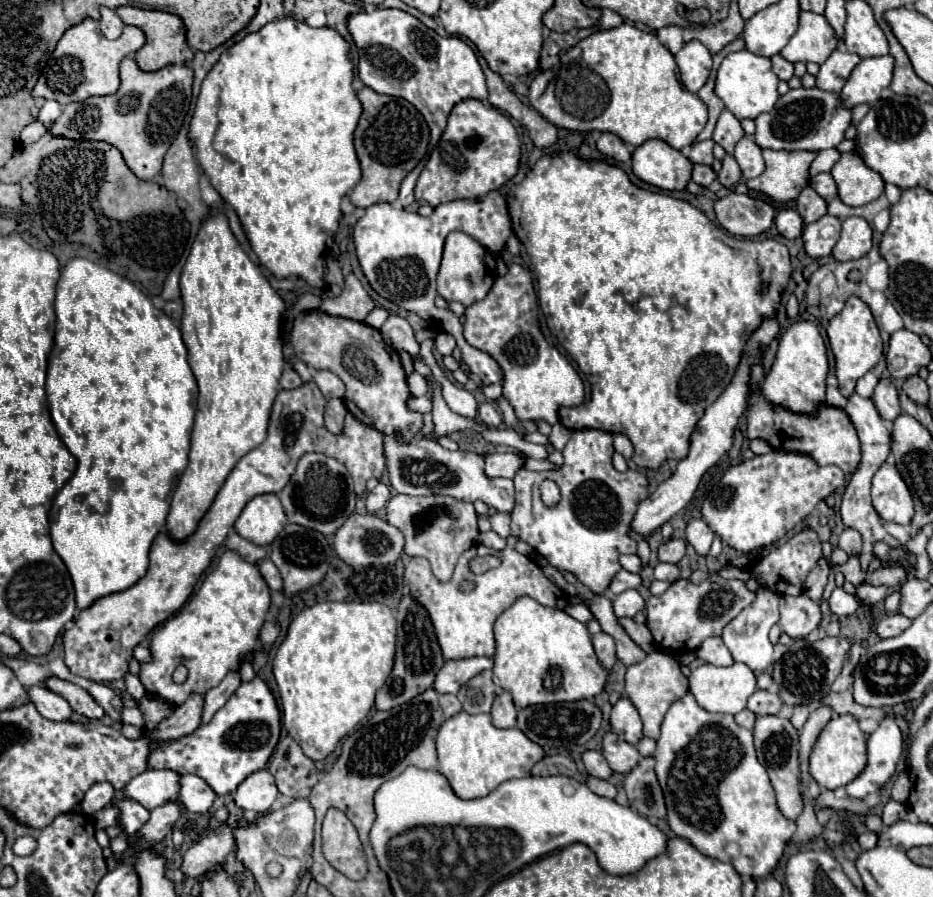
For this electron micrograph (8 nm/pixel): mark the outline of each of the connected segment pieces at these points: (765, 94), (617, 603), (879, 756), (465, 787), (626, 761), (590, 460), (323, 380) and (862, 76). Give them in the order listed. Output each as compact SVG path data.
M748 49L730 53L718 67L716 73L716 85L714 93L722 99L726 109L736 117L736 119L756 119L760 113L770 111L776 101L778 101L778 77L772 71L772 63L768 57L754 55Z
M626 589L624 593L616 595L616 599L612 601L612 609L618 619L634 617L638 611L644 609L644 599L636 589Z
M886 717L868 737L868 765L852 783L846 785L846 793L854 799L864 799L866 795L878 791L896 773L900 757L902 733L896 721Z
M458 713L446 719L438 731L438 771L448 779L460 799L486 797L500 783L514 777L528 777L530 769L544 759L544 749L530 741L520 729L498 729L490 723L490 715Z
M612 731L604 735L602 753L604 753L604 759L608 761L610 769L616 771L616 773L632 771L638 765L638 761L642 759L642 755L638 753L638 749L634 745L622 741Z
M582 429L572 431L570 441L566 443L562 455L564 465L558 471L518 471L514 475L514 487L516 487L516 501L520 505L532 505L532 497L536 497L536 485L540 485L544 479L556 481L560 487L560 503L556 507L544 505L544 557L550 565L554 565L560 571L570 571L578 577L580 583L588 585L592 593L600 595L604 589L608 589L608 581L620 571L618 557L620 553L636 553L636 541L628 535L628 525L636 513L636 505L648 497L648 479L642 471L616 471L612 467L612 435L598 431L598 429Z
M316 371L314 373L314 383L318 385L318 389L322 391L322 395L326 399L342 397L344 395L344 383L340 381L338 375L334 375L330 371Z
M890 55L862 59L854 67L846 85L840 91L842 105L848 109L862 103L872 105L880 97L880 91L890 85L892 69L894 69L894 61Z

